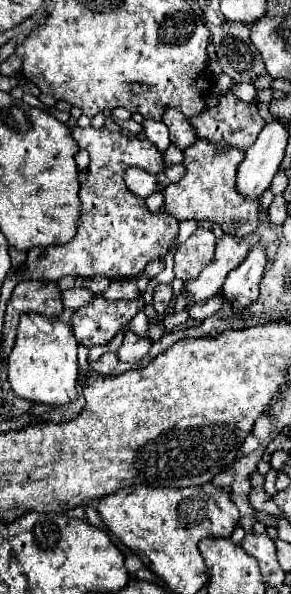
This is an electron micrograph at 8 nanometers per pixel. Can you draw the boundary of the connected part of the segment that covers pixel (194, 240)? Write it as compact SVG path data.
M197 228L197 232L191 234L175 252L175 266L173 266L175 278L183 282L197 278L203 266L213 260L215 244L217 240L211 230Z

